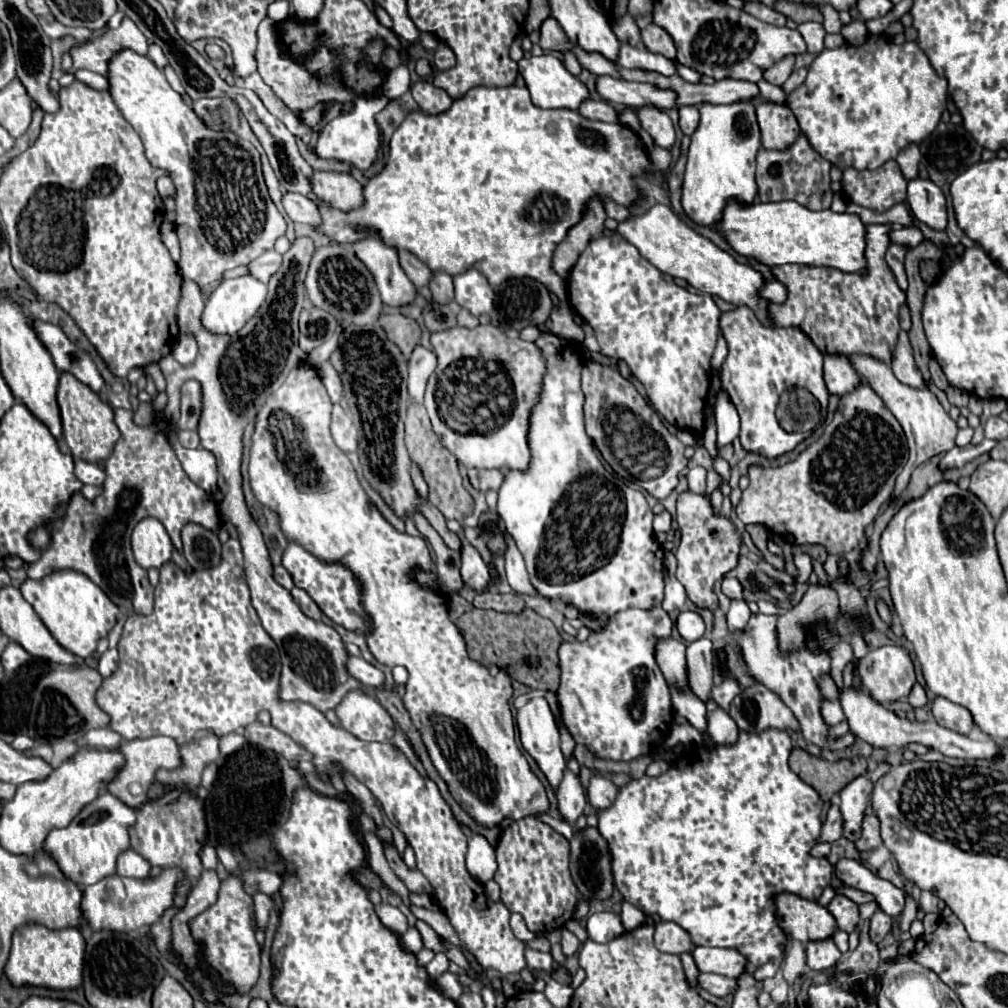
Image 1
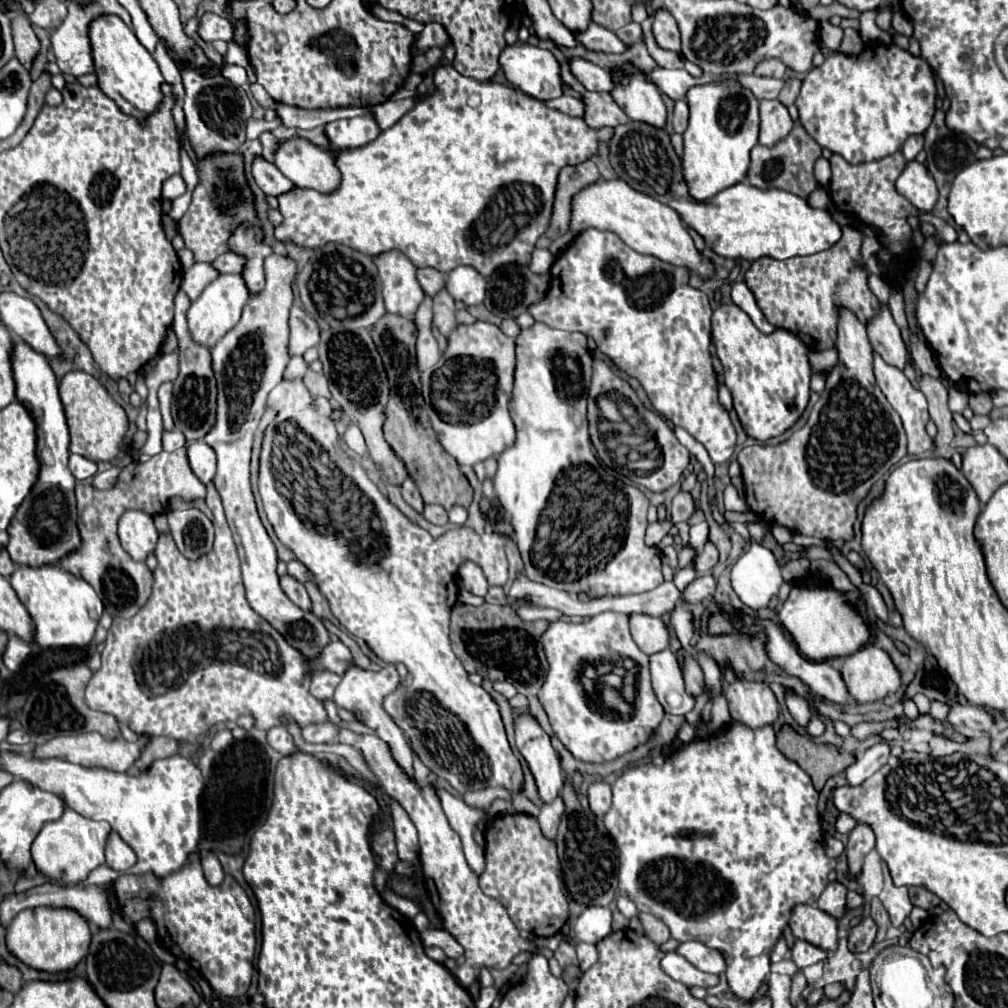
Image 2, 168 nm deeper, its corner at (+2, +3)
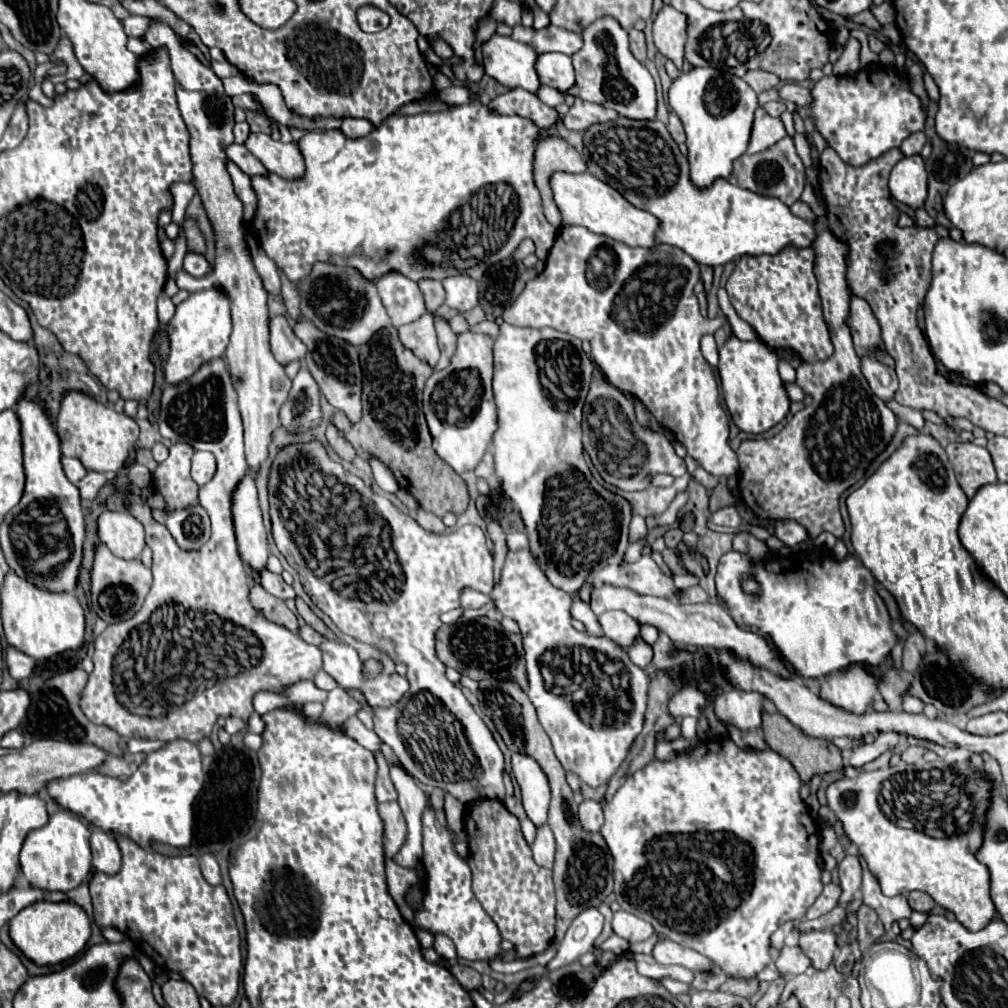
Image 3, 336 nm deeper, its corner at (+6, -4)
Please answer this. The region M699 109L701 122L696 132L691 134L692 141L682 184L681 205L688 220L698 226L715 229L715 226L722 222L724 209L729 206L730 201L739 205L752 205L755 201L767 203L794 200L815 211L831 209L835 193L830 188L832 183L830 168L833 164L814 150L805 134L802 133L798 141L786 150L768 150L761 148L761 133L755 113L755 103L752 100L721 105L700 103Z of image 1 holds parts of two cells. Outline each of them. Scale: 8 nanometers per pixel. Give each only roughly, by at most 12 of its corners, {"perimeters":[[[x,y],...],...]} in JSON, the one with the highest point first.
{"perimeters":[[[752,100],[700,103],[681,205],[715,229],[757,201]],[[805,134],[758,150],[760,203],[831,209],[832,165]]]}

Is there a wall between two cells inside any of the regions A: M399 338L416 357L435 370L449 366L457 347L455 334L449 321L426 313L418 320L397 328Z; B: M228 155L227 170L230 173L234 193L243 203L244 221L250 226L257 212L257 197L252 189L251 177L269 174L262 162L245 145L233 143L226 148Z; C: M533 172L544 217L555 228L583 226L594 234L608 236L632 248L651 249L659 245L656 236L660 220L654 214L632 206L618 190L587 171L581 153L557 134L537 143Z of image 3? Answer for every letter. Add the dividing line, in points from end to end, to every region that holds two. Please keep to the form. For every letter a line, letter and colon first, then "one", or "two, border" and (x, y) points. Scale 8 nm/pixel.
A: two, border (433, 316), (432, 322), (436, 332), (436, 343), (440, 352), (435, 368)
B: two, border (229, 161), (233, 161), (245, 173), (251, 176)
C: two, border (587, 171), (581, 173), (556, 171), (548, 179), (553, 200), (560, 212), (561, 227)

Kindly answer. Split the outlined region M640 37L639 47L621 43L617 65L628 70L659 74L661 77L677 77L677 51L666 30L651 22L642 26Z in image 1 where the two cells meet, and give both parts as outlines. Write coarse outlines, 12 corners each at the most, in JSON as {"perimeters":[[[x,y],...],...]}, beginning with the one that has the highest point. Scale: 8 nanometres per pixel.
{"perimeters":[[[642,26],[640,46],[676,61],[676,47],[666,30]],[[621,43],[618,63],[628,70],[677,77],[677,63],[643,46]]]}

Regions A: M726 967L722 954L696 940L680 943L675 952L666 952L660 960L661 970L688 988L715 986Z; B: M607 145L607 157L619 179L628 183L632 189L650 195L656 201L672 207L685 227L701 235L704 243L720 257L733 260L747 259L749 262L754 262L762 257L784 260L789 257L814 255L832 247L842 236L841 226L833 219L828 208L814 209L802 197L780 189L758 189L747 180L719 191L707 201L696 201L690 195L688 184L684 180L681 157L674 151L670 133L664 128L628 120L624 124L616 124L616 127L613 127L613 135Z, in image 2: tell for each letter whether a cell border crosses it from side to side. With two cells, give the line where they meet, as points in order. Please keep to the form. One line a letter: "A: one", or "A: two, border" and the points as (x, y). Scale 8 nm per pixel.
A: two, border (674, 952), (680, 954), (701, 970), (718, 975)
B: one

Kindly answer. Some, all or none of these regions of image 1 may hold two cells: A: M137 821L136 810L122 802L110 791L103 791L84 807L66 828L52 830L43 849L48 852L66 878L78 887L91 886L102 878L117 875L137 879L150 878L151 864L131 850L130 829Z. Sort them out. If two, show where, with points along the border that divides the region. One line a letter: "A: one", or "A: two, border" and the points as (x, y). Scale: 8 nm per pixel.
A: two, border (130, 849), (128, 848), (117, 857), (115, 869), (117, 874)

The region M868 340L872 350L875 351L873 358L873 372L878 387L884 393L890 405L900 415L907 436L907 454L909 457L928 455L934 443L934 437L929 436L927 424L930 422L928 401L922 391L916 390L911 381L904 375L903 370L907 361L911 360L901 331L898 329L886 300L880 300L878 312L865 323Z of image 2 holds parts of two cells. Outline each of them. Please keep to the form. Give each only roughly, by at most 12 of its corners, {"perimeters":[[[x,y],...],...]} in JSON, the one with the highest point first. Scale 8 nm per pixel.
{"perimeters":[[[886,300],[865,323],[875,354],[904,370],[911,360]],[[873,358],[878,387],[900,415],[909,457],[928,455],[928,401],[903,370]]]}

